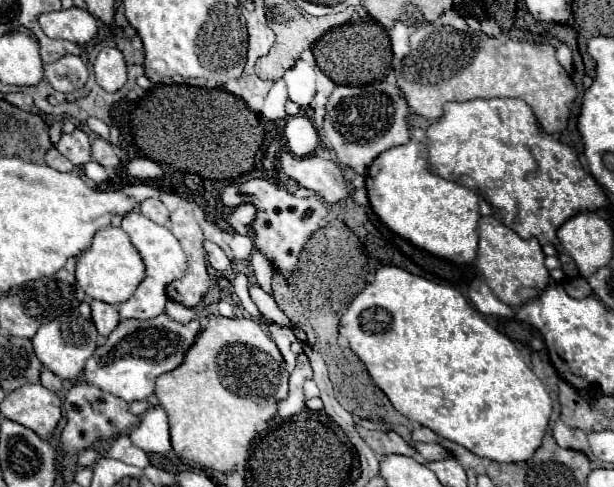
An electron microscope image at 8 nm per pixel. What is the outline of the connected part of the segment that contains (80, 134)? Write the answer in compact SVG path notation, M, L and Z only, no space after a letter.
M75 129L73 133L63 133L61 141L57 145L57 149L75 165L75 167L83 167L85 163L91 161L91 141L87 137L85 131Z

